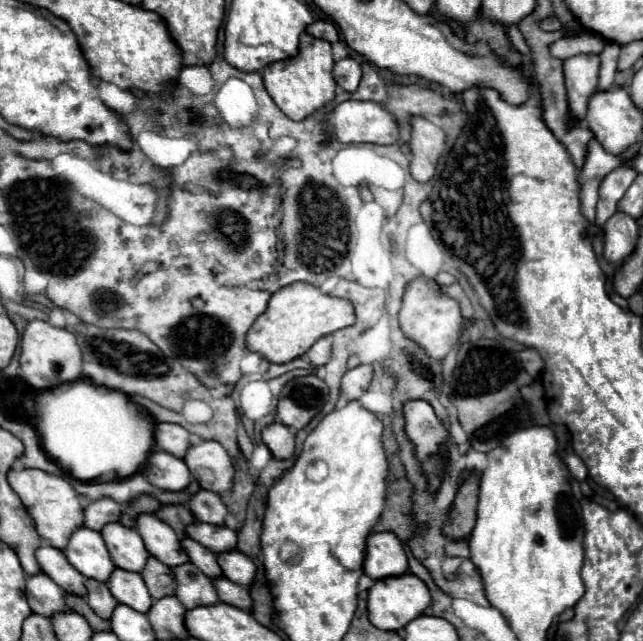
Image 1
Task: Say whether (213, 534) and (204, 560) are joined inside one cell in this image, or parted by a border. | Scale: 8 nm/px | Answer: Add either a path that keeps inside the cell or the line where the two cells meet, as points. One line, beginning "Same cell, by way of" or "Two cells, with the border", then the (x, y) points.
Two cells, with the border (185, 536), (190, 537), (190, 539), (195, 539), (198, 543), (200, 543), (200, 545), (207, 547), (210, 551), (213, 551), (216, 554)

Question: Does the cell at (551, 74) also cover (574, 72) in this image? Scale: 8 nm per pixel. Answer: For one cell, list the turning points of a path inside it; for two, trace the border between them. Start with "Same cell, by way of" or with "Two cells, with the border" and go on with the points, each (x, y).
Two cells, with the border (563, 60), (563, 74), (565, 77), (565, 86), (567, 89), (568, 101), (570, 111), (573, 117), (573, 122), (584, 121)

